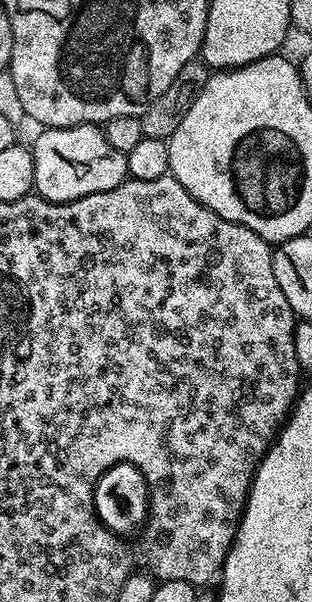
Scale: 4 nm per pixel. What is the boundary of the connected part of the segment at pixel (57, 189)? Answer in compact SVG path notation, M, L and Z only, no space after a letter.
M80 124L70 128L45 128L31 144L33 161L35 162L35 178L33 187L36 195L51 202L71 202L79 198L87 198L87 194L103 194L103 190L115 190L128 176L127 158L124 152L115 150L111 142L107 142L104 131L95 124Z

